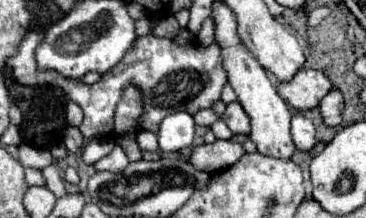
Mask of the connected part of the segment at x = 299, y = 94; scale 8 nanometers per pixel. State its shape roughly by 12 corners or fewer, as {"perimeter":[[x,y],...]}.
{"perimeter":[[299,70],[277,86],[295,110],[311,110],[333,88],[319,70]]}

